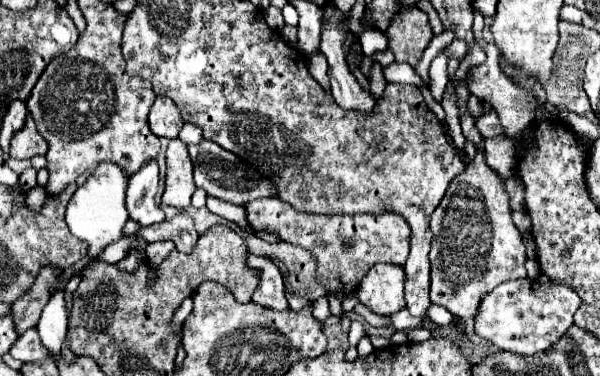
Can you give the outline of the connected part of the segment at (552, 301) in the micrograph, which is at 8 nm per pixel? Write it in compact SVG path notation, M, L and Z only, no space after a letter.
M529 278L511 280L499 284L481 300L479 314L475 316L475 332L493 342L499 350L527 356L549 350L569 330L579 306L581 298L567 284L539 284Z

